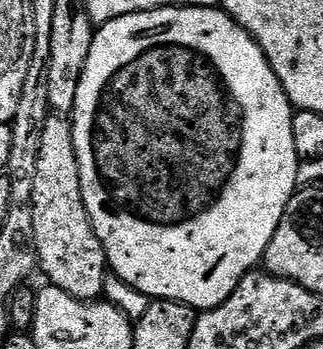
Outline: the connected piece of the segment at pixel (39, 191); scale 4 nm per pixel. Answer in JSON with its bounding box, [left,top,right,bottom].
[33,118,109,301]

